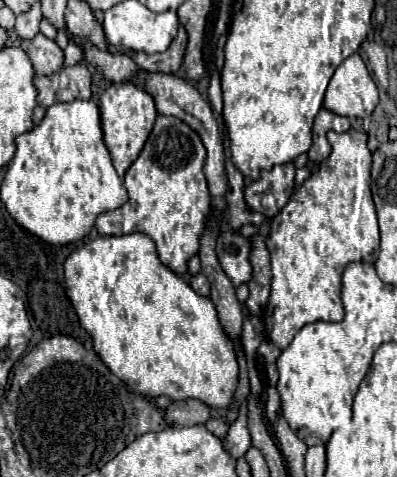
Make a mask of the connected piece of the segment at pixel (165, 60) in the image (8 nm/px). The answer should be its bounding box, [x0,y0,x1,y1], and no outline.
[134,27,186,75]

